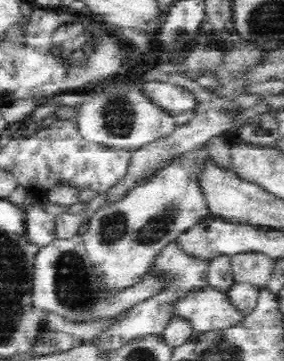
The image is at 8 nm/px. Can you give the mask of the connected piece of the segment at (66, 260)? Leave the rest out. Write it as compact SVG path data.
M78 233L68 238L55 238L49 247L42 249L35 259L33 279L33 303L37 309L61 315L77 323L97 323L107 321L140 302L157 289L158 281L140 278L128 286L111 286L105 274L97 270L83 238Z

